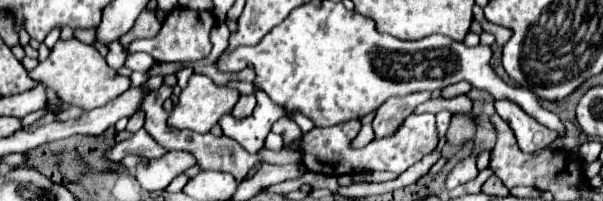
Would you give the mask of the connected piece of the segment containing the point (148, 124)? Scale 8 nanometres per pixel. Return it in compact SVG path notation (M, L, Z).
M163 84L155 92L147 94L147 98L143 100L143 106L141 110L145 112L145 130L151 134L151 138L155 138L155 142L159 142L159 146L163 146L165 150L183 150L183 152L189 152L195 156L197 160L197 166L201 170L217 170L217 172L229 172L235 176L237 182L245 180L249 170L257 164L257 162L273 162L273 160L279 160L281 152L271 152L271 150L261 150L259 154L249 154L247 150L243 150L243 146L239 146L239 142L235 142L233 138L227 138L227 136L213 136L211 132L207 134L195 134L191 130L179 130L179 128L173 128L167 124L167 118L169 118L169 112L163 108L163 100L166 100L173 93L173 87Z

